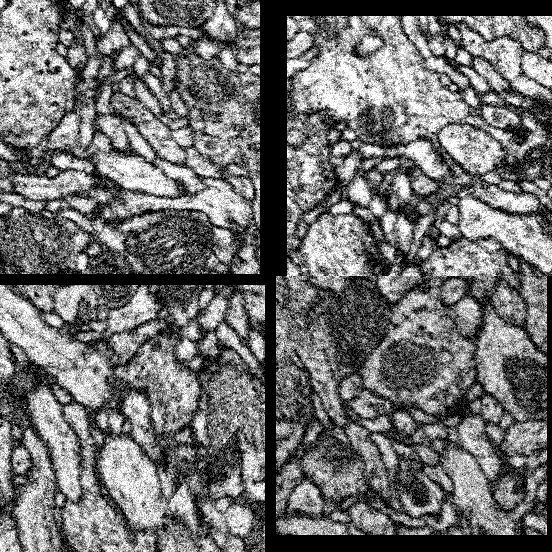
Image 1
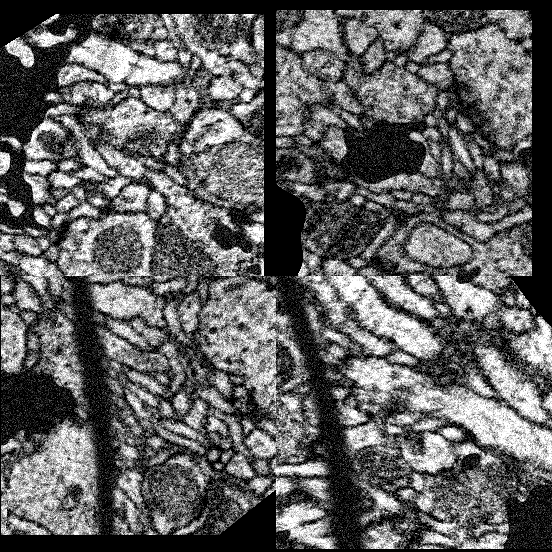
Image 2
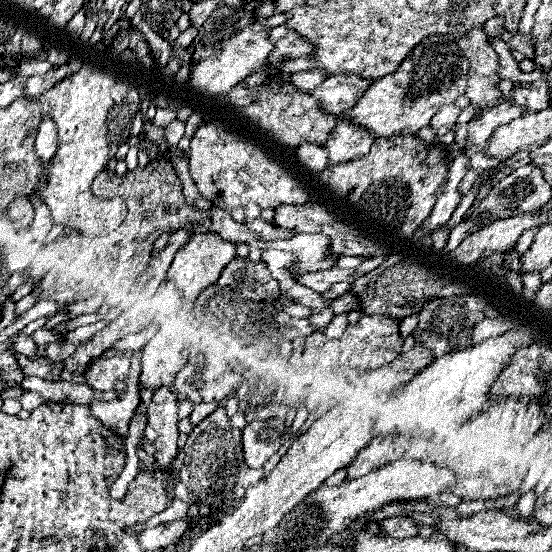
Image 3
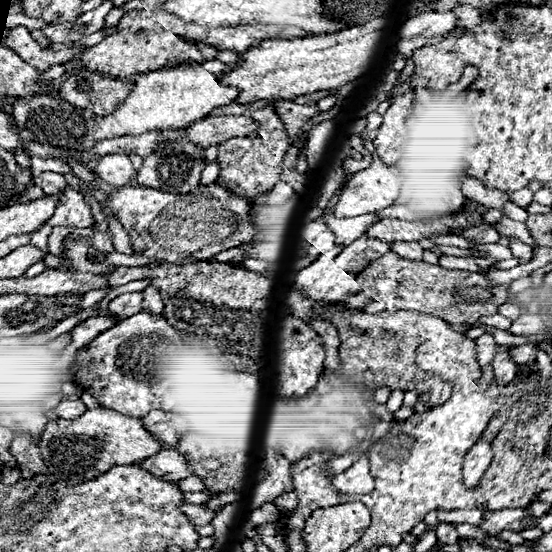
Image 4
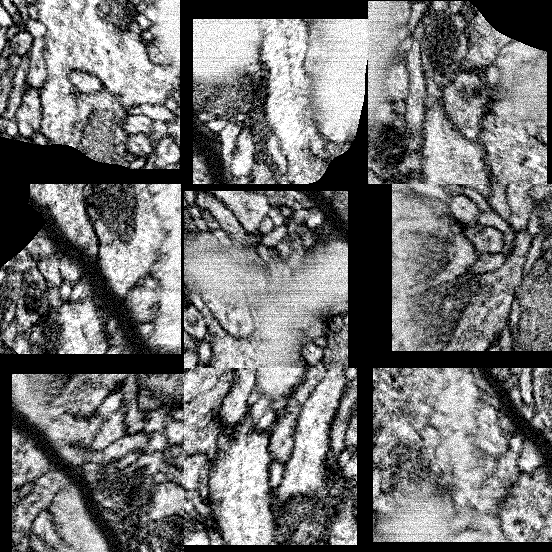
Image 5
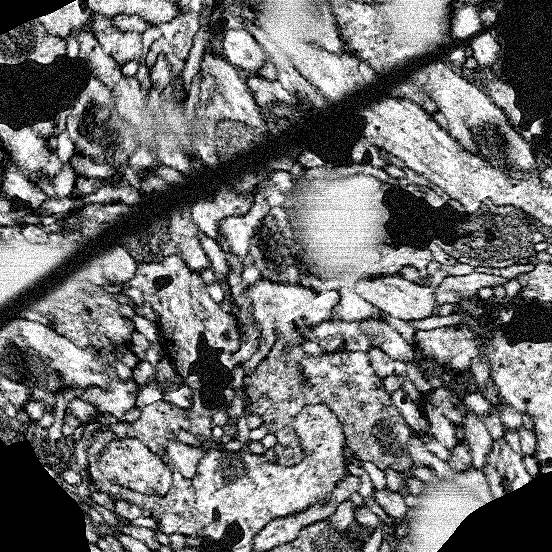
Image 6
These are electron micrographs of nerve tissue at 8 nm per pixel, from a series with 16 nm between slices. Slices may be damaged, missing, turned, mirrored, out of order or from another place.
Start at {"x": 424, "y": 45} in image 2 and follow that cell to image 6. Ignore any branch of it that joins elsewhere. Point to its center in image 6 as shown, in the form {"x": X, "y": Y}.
{"x": 119, "y": 266}

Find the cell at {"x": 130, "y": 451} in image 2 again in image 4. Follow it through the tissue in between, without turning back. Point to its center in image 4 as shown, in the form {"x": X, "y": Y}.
{"x": 511, "y": 309}

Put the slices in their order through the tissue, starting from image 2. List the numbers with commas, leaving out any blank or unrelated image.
2, 1, 5, 3, 4, 6

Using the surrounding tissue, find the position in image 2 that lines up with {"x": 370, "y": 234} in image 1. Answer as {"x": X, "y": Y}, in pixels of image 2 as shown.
{"x": 486, "y": 135}

